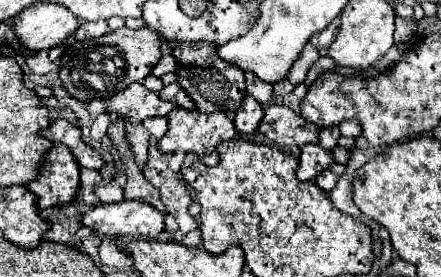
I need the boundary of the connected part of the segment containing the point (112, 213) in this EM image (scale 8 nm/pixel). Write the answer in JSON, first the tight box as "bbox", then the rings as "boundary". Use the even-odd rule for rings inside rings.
{"bbox":[82,201,164,237],"boundary":[[[142,201],[96,205],[82,215],[82,225],[110,237],[156,237],[164,231],[164,213]]]}

